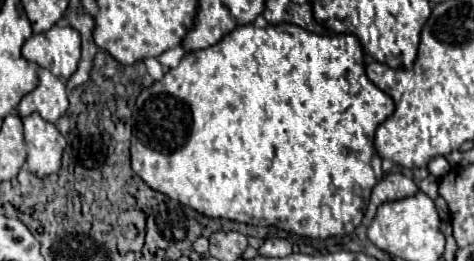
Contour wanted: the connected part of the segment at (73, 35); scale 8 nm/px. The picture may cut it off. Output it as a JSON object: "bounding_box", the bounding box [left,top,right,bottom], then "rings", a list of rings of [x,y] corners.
{"bounding_box":[23,26,81,78],"rings":[[[51,26],[47,32],[33,34],[23,44],[23,56],[43,68],[49,68],[55,76],[69,78],[77,70],[81,56],[79,32],[71,26]]]}

